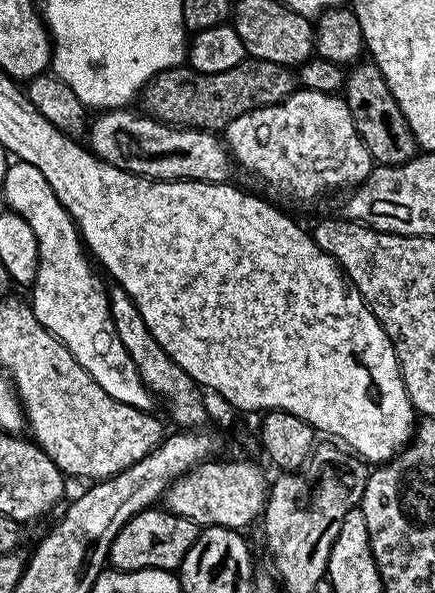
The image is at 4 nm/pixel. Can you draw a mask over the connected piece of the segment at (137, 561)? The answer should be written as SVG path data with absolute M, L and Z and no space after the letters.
M150 507L136 513L125 524L123 531L115 535L111 543L108 564L123 573L140 569L180 570L183 559L187 551L191 551L198 532L198 525L191 519L175 515L164 507Z

